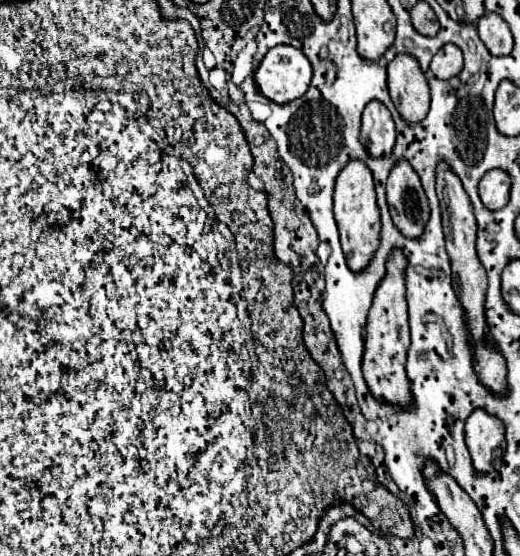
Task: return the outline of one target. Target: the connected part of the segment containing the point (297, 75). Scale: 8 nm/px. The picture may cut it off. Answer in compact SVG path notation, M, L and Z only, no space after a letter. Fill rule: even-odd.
M277 45L259 63L255 83L265 97L283 105L309 89L311 75L313 67L301 49L293 45Z

